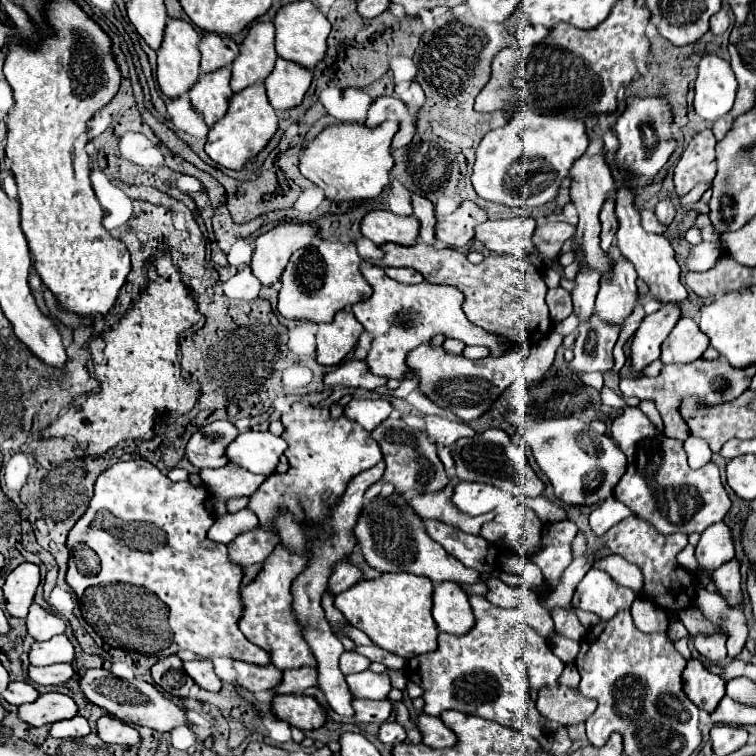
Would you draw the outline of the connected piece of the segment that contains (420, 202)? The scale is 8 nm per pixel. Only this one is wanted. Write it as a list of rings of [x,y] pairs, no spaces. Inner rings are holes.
[[[411,193],[411,205],[413,205],[413,215],[419,219],[421,223],[421,239],[429,245],[433,245],[435,241],[435,215],[433,215],[433,203],[421,195]]]

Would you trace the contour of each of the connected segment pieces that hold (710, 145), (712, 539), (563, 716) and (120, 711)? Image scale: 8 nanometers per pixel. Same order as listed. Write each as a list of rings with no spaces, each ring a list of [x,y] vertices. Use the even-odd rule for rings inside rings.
[[[701,131],[697,133],[687,149],[683,151],[679,163],[675,165],[675,197],[687,195],[699,183],[711,183],[715,177],[715,137],[713,133]]]
[[[719,521],[719,525],[711,525],[707,531],[703,531],[695,555],[703,569],[717,569],[719,565],[735,557],[735,545],[729,525]]]
[[[563,685],[559,689],[541,689],[537,699],[537,711],[545,719],[565,727],[585,721],[595,711],[595,707],[597,703],[593,699],[585,699]]]
[[[85,669],[83,675],[79,675],[79,689],[83,693],[83,697],[105,709],[107,713],[111,713],[113,717],[125,721],[125,723],[133,723],[133,725],[145,725],[149,729],[167,733],[179,725],[185,725],[185,715],[179,703],[171,701],[169,697],[165,697],[161,691],[157,691],[151,683],[147,681],[123,681],[113,677],[109,671],[105,669]]]

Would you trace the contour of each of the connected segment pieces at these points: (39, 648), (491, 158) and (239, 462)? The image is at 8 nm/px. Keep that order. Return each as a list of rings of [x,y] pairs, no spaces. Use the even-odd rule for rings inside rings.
[[[55,635],[45,643],[33,643],[29,651],[31,665],[51,665],[51,663],[71,663],[73,645],[65,635]]]
[[[527,107],[519,109],[507,125],[489,131],[481,139],[471,175],[473,189],[481,199],[499,205],[541,207],[557,199],[561,181],[587,147],[589,135],[583,121],[539,115]]]
[[[247,431],[231,441],[225,455],[231,465],[269,477],[275,473],[279,457],[285,449],[287,443],[269,431]]]

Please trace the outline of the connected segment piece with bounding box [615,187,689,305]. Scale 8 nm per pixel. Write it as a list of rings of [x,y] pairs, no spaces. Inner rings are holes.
[[[623,187],[615,193],[615,213],[619,219],[619,231],[617,231],[617,247],[621,251],[623,257],[627,257],[627,261],[633,263],[639,279],[647,285],[649,293],[653,299],[661,301],[661,303],[685,303],[689,293],[685,289],[685,285],[679,281],[679,265],[675,261],[675,251],[671,247],[671,243],[667,241],[667,237],[657,235],[657,233],[647,233],[641,229],[639,223],[639,211],[633,207],[633,195],[629,191],[629,187]]]

